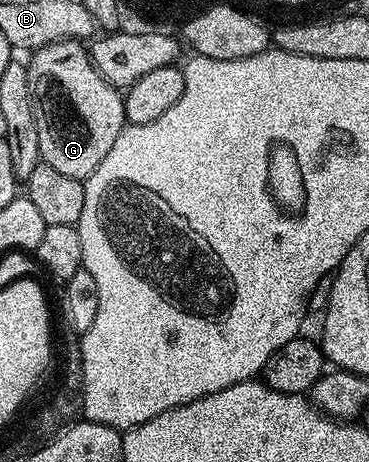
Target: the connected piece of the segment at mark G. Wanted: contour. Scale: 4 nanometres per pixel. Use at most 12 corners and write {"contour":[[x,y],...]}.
{"contour":[[77,39],[27,72],[40,160],[85,181],[127,123]]}

